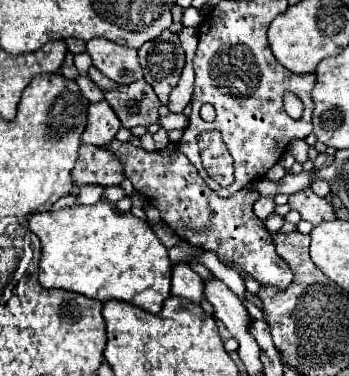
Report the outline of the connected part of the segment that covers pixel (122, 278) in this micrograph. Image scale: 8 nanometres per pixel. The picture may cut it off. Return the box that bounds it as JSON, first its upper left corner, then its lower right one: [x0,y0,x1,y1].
[30,201,170,313]

